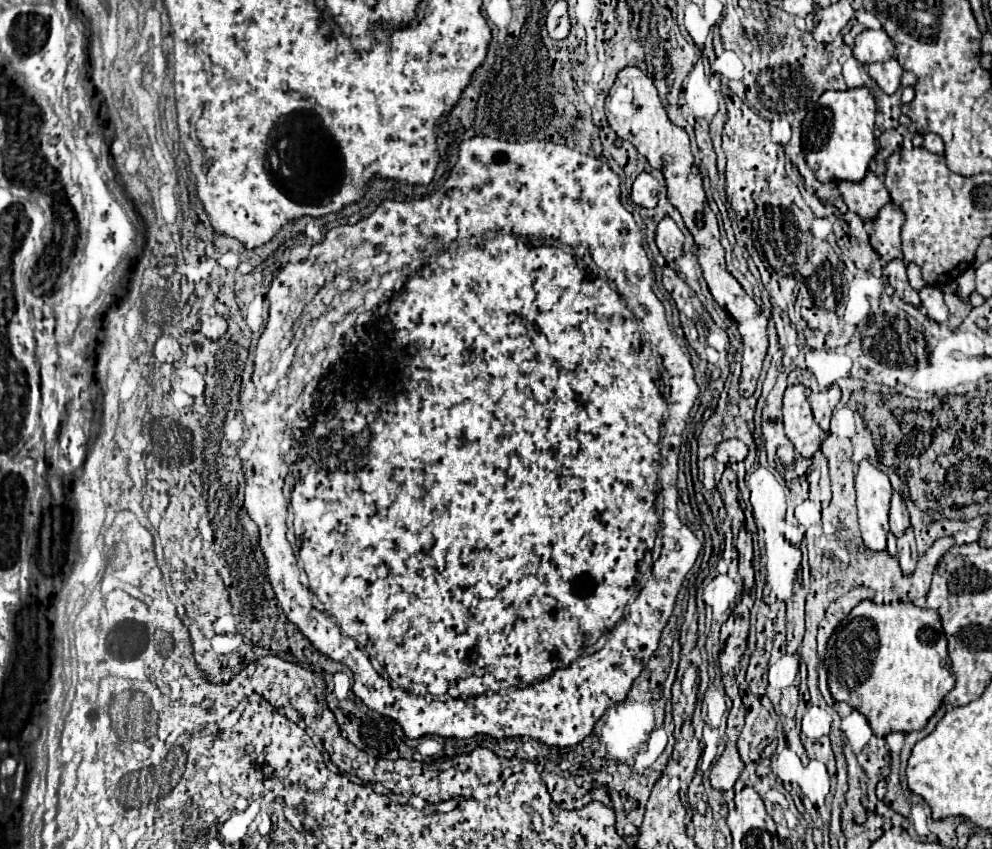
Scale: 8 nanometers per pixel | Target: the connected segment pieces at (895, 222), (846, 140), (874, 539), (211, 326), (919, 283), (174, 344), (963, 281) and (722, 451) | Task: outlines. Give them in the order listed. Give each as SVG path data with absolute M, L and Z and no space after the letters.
M892 202L882 206L878 216L874 218L874 228L870 234L870 246L882 256L884 262L894 258L902 258L900 250L900 228L904 224L904 214Z
M866 86L850 90L830 90L820 96L816 106L806 114L802 122L802 150L808 166L816 178L828 180L850 180L860 182L868 170L868 162L876 154L874 140L874 118L876 100Z
M864 458L854 476L854 484L862 540L870 550L884 550L888 534L888 504L892 496L890 480L884 470Z
M210 316L210 318L202 320L202 334L210 340L218 340L220 336L224 336L226 328L228 328L228 324L220 316Z
M914 262L908 264L908 274L910 274L910 286L912 286L914 290L922 290L922 288L926 286L926 282L924 282L924 278L922 278L922 272L920 272L920 268L918 268Z
M160 336L156 346L154 346L154 356L158 362L176 362L182 358L182 350L180 350L180 342L172 336Z
M968 268L960 278L958 278L958 288L964 296L970 296L974 292L974 268Z
M732 438L732 440L724 440L718 450L716 450L716 460L720 464L738 464L746 458L748 447L744 442Z

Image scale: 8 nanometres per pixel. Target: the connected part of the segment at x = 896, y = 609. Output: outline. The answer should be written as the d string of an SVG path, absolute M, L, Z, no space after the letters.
M862 600L832 632L824 662L832 698L862 712L876 736L922 730L942 704L944 696L954 688L954 672L950 668L948 642L940 616L936 610L918 608L912 602L876 604L872 600Z

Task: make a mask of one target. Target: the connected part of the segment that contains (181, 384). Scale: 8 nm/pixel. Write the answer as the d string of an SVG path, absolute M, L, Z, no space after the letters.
M178 368L172 374L170 382L172 382L174 390L182 390L182 392L186 392L192 398L204 394L204 378L194 368Z

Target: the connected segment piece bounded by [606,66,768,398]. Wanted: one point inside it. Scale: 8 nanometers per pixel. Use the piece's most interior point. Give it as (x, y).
(635, 112)

